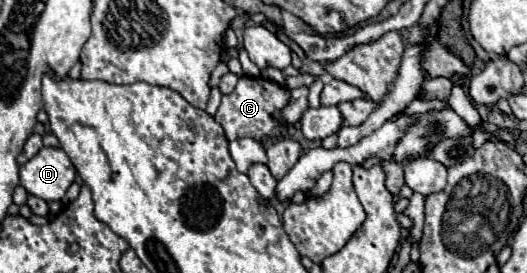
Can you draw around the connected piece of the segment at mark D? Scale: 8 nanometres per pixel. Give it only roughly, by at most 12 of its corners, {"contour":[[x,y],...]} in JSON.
{"contour":[[42,148],[20,166],[20,184],[62,200],[76,168],[62,148]]}

